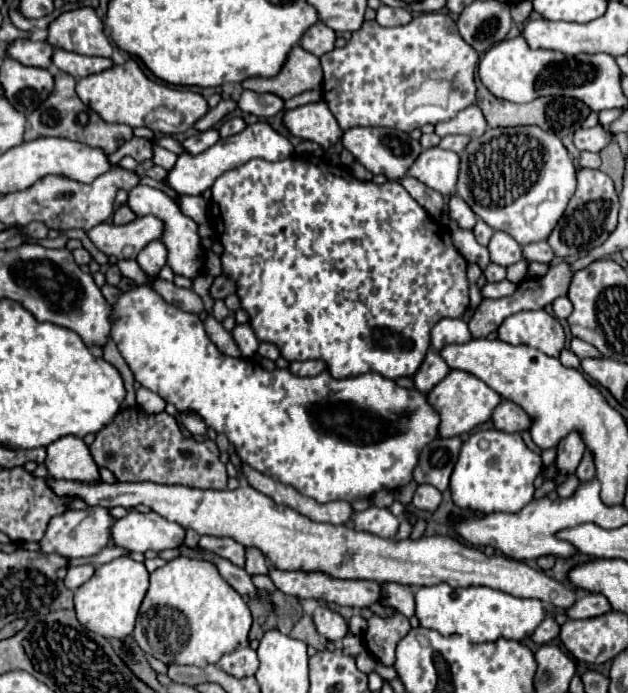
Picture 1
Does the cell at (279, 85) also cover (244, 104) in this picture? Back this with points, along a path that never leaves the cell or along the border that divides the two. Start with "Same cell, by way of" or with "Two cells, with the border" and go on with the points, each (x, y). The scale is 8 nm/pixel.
Two cells, with the border (243, 89), (259, 93), (275, 94), (276, 96), (279, 96), (280, 98), (282, 98), (282, 100), (285, 101)

